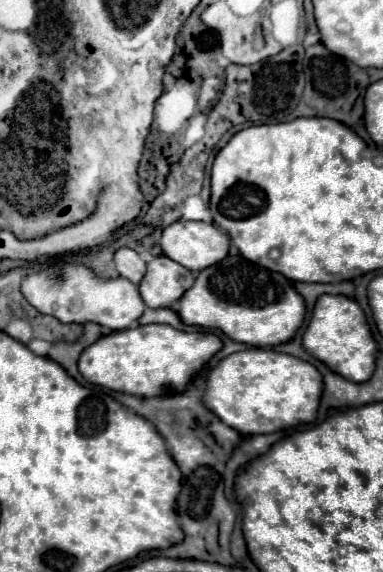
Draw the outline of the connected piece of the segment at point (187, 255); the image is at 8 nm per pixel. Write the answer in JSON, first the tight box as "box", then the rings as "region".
{"box":[159,221,231,271],"region":[[[177,221],[169,227],[165,227],[163,237],[159,241],[163,253],[177,261],[179,265],[191,269],[191,271],[203,271],[219,261],[223,261],[229,253],[231,239],[227,233],[223,233],[219,227],[213,223],[203,223],[203,221]]]}

